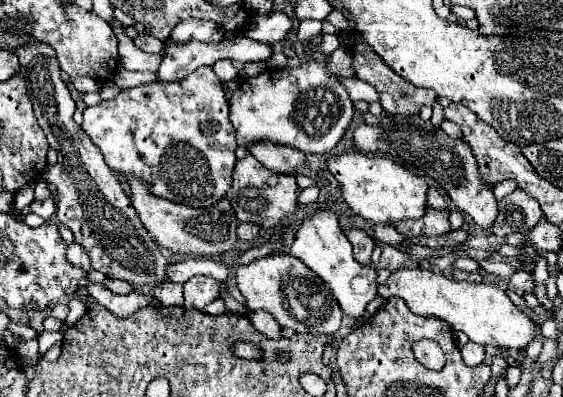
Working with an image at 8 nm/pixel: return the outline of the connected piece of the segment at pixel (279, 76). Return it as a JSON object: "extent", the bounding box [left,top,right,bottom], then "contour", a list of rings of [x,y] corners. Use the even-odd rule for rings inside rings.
{"extent":[230,46,356,154],"contour":[[[340,46],[328,56],[326,64],[314,60],[308,50],[306,62],[302,62],[298,68],[264,70],[256,78],[244,80],[232,92],[230,100],[230,120],[236,128],[238,146],[270,140],[314,154],[334,150],[354,116],[348,90],[340,84],[340,78],[346,78],[346,74],[356,74],[352,52],[350,48]]]}

